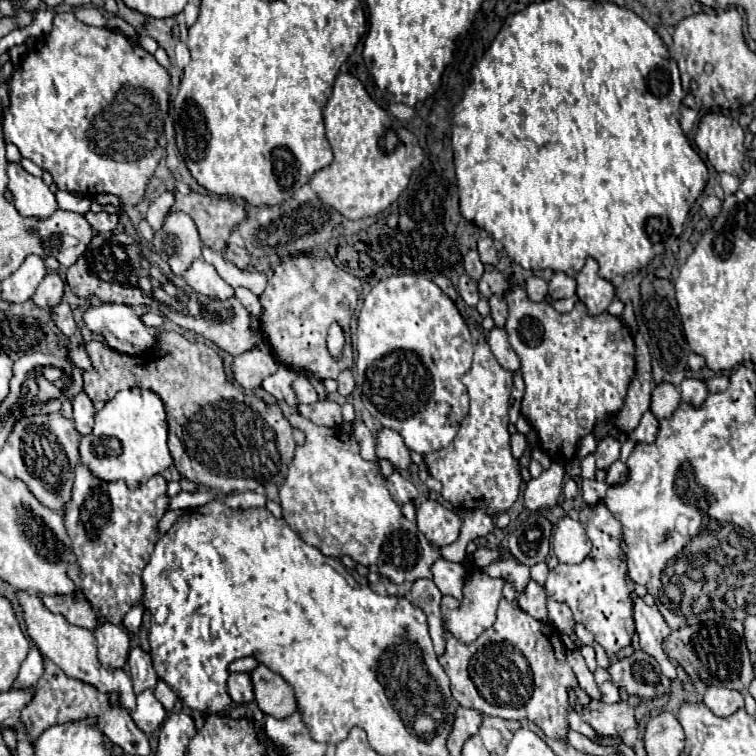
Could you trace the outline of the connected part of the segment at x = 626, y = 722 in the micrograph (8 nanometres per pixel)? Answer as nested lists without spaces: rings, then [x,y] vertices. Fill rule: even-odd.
[[[591,701],[581,717],[603,737],[615,737],[615,733],[625,733],[627,729],[637,727],[635,723],[635,709],[627,701],[619,703],[603,703],[603,701]]]

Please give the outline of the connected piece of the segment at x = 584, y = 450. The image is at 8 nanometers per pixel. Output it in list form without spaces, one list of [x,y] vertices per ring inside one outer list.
[[[589,433],[587,437],[583,437],[583,441],[579,443],[579,453],[577,453],[577,457],[587,457],[587,455],[591,455],[591,453],[595,453],[595,449],[597,449],[597,443],[599,443],[599,439],[593,435],[593,433]]]

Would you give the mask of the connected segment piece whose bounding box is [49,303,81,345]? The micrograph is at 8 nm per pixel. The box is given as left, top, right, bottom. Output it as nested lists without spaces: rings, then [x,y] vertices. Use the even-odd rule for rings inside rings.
[[[59,303],[59,305],[51,307],[49,315],[55,321],[55,325],[61,329],[61,333],[71,339],[71,343],[75,343],[75,345],[81,343],[81,335],[77,335],[77,327],[73,321],[73,311],[67,303]]]

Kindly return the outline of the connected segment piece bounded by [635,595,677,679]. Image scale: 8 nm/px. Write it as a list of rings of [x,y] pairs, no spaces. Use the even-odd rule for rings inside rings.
[[[635,595],[635,625],[637,625],[637,635],[639,635],[641,649],[659,661],[661,673],[665,677],[673,679],[673,675],[677,675],[677,667],[663,651],[663,641],[667,639],[671,629],[663,621],[659,609],[657,607],[647,607],[643,603],[643,599],[637,597],[637,595]]]

